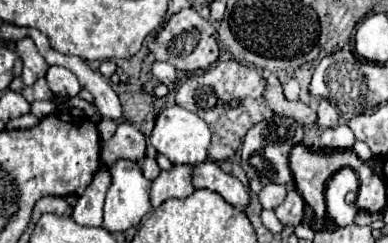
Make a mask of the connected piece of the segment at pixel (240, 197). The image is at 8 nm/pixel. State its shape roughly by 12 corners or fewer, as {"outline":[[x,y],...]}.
{"outline":[[206,159],[192,171],[196,189],[212,189],[234,207],[246,207],[248,189]]}

